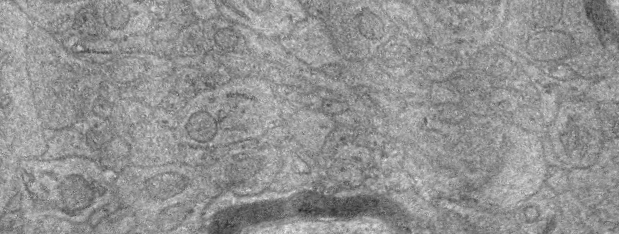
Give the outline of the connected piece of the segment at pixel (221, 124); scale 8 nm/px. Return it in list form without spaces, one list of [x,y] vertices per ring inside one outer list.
[[[250,75],[232,77],[224,85],[197,92],[177,114],[173,131],[180,145],[212,150],[245,140],[257,140],[278,123],[282,121],[275,87],[259,75]]]

